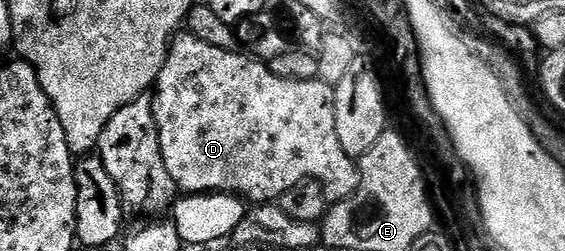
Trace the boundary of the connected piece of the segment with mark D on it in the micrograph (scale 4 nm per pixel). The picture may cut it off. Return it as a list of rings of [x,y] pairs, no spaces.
[[[187,31],[173,37],[172,45],[168,48],[168,58],[154,86],[154,108],[158,123],[158,139],[162,147],[162,159],[166,163],[166,171],[170,171],[170,179],[174,179],[177,190],[181,194],[194,193],[231,193],[232,196],[243,199],[248,203],[275,202],[290,187],[303,181],[318,181],[326,191],[329,202],[347,201],[354,196],[360,186],[360,166],[346,151],[338,139],[336,126],[336,90],[322,80],[314,81],[283,81],[274,71],[270,71],[263,60],[255,56],[243,57],[243,52],[222,51],[218,47],[210,47],[210,43],[202,43]]]

